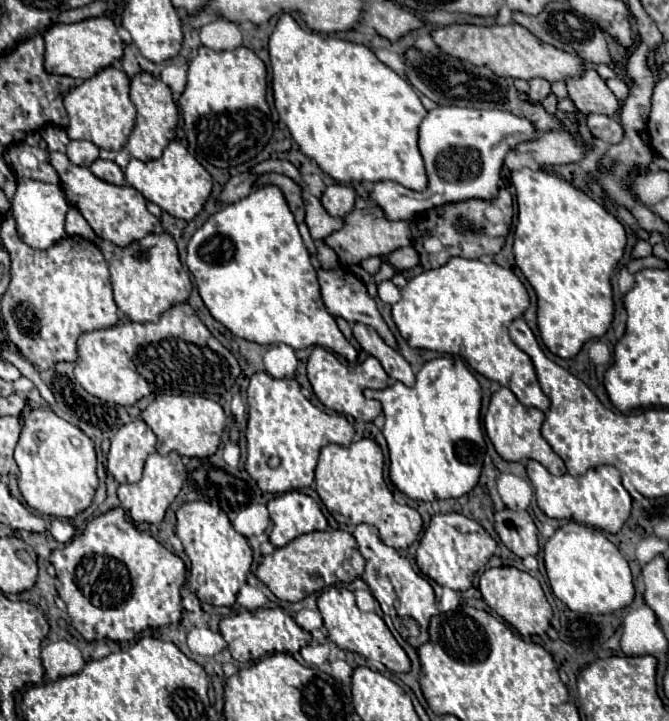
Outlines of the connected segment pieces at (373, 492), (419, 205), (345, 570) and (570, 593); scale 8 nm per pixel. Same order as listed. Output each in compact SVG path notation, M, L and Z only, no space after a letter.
M363 438L349 446L327 444L325 448L321 448L321 456L315 470L315 490L321 502L335 518L343 518L353 526L377 526L381 540L391 548L407 550L423 530L421 514L411 506L403 506L405 503L397 504L402 500L407 503L407 497L397 488L393 494L387 488L383 480L383 452L375 440Z
M437 106L427 112L419 124L419 150L425 160L429 186L423 192L413 192L395 182L373 182L367 190L389 220L409 220L437 204L449 200L483 198L493 200L499 192L503 158L519 142L533 140L535 128L529 120L501 110L475 110L459 106Z
M323 530L323 532L311 532L311 534L303 534L299 538L295 538L293 542L289 542L283 548L275 548L273 554L265 556L263 562L259 564L255 576L279 598L279 600L287 600L287 602L299 602L305 596L313 594L313 592L321 592L323 588L329 588L333 584L347 584L353 582L355 578L359 578L365 570L365 558L357 552L357 542L353 540L353 534L345 532L345 530Z
M563 522L545 542L543 560L555 596L575 612L607 614L633 602L633 576L627 560L601 530L579 522Z

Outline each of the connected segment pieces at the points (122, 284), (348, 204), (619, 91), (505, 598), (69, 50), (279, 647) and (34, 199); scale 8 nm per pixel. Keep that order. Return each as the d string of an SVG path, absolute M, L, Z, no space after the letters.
M155 232L125 248L119 248L103 238L97 238L95 244L103 252L109 264L115 304L131 322L155 324L159 322L163 312L167 312L171 306L181 304L189 298L191 280L189 280L189 274L181 266L173 236L165 232Z
M331 184L323 190L321 204L333 218L343 218L345 212L353 210L355 190L345 184Z
M609 78L607 80L607 86L609 86L609 90L615 94L615 98L617 100L625 100L627 98L627 84L623 82L623 80L619 80L619 78Z
M501 566L501 568L489 568L481 574L479 590L483 594L483 600L487 606L497 612L507 624L511 624L521 636L541 636L547 632L551 622L551 606L541 590L539 580L535 580L531 574L513 568L513 566Z
M99 16L87 18L75 24L57 22L45 32L45 72L49 74L63 74L77 80L87 80L95 76L101 68L113 64L123 56L123 40L117 36L117 28L113 20Z
M259 608L255 612L241 612L237 616L227 616L221 620L219 628L221 628L223 638L229 644L231 656L237 662L257 660L265 654L275 654L275 652L287 652L287 654L297 656L299 648L311 640L311 634L299 628L295 620L281 608Z
M19 178L17 180L17 192L13 198L13 218L17 222L17 232L25 244L37 250L45 250L65 238L65 214L69 210L69 204L65 200L65 194L59 184L49 184L49 182L39 182L31 178Z

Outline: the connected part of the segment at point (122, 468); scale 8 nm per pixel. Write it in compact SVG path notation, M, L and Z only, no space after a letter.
M133 420L117 430L111 438L111 450L107 454L107 470L119 484L139 482L143 464L149 454L155 452L157 438L143 420Z

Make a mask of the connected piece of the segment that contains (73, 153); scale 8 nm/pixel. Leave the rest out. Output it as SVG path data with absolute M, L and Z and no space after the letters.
M71 140L67 144L67 156L77 166L91 166L99 158L99 148L89 140Z

